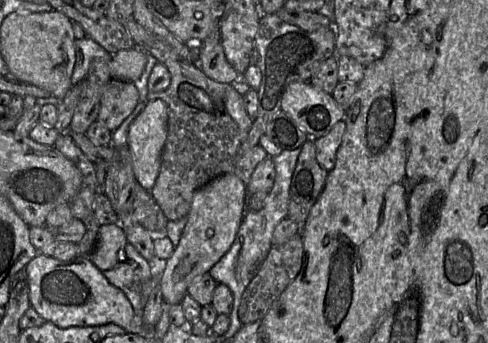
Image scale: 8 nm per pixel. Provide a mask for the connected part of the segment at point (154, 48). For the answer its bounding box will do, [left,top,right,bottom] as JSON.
[124,18,268,221]

